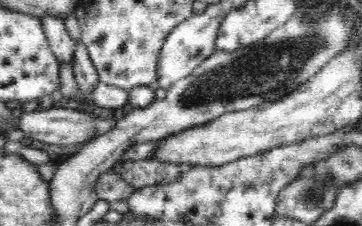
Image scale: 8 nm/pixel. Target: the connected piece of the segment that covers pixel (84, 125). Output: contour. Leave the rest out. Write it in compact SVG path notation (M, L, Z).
M51 107L43 111L23 113L17 126L21 134L45 142L70 146L87 143L95 135L96 129L105 130L116 122L101 121L89 114L64 107Z

